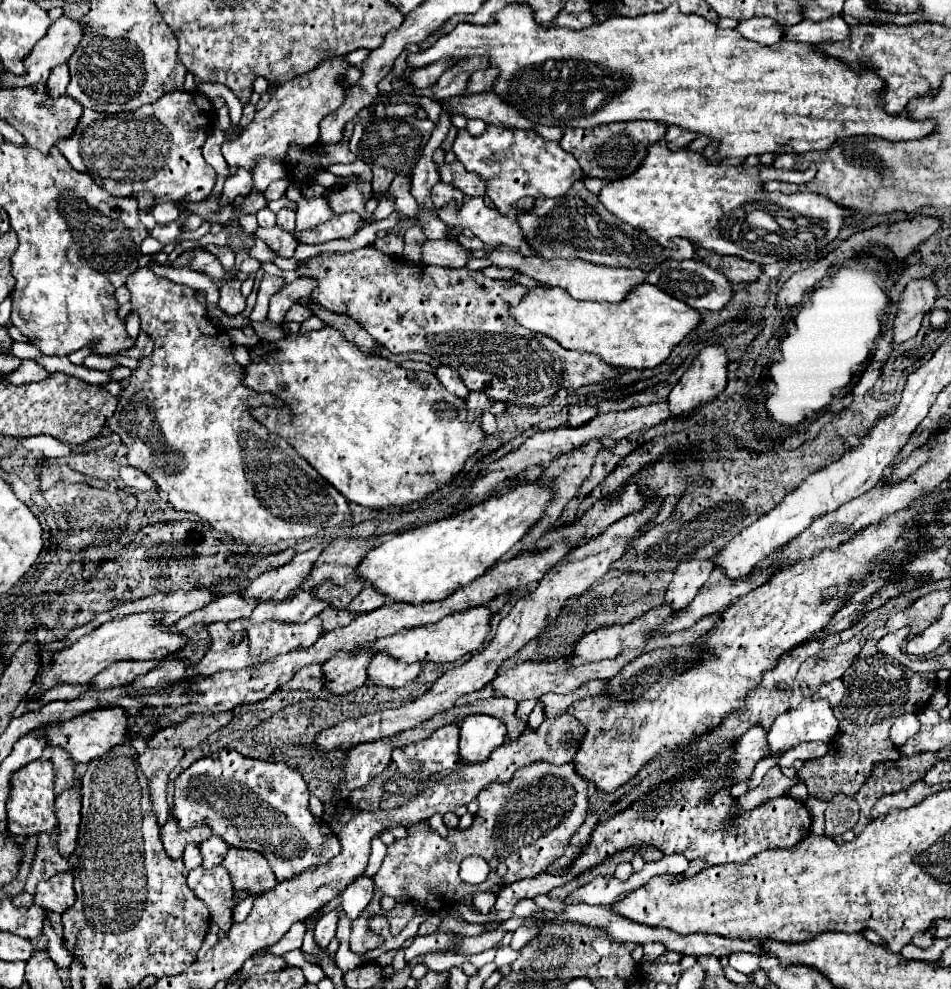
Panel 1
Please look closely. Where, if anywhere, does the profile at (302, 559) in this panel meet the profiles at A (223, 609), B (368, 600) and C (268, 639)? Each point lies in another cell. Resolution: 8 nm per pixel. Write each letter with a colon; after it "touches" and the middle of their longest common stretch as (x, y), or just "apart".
A: touches (248, 596)
B: apart
C: apart

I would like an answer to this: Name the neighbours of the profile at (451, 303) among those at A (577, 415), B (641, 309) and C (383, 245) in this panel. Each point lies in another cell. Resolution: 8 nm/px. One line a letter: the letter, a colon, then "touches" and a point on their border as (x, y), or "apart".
A: apart
B: touches (553, 338)
C: touches (385, 253)

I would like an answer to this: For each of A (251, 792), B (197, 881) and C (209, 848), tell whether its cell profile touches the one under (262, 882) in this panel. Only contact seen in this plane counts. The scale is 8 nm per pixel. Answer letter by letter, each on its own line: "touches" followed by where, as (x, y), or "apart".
A: touches (259, 853)
B: touches (229, 876)
C: touches (224, 855)

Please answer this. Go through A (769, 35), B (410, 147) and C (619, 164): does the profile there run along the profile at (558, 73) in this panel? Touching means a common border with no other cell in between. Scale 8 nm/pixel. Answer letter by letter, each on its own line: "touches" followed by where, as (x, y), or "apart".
A: touches (756, 41)
B: apart
C: touches (617, 121)

